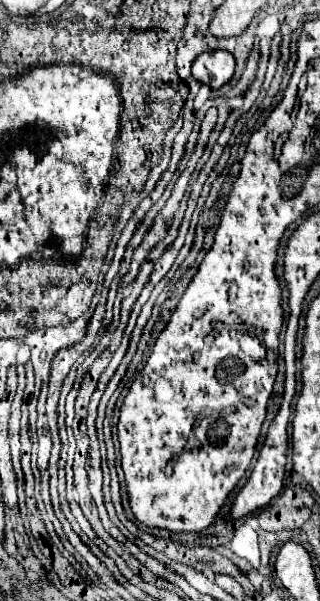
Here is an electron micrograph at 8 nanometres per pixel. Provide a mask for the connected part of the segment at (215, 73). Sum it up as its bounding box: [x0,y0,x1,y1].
[192,49,234,89]

